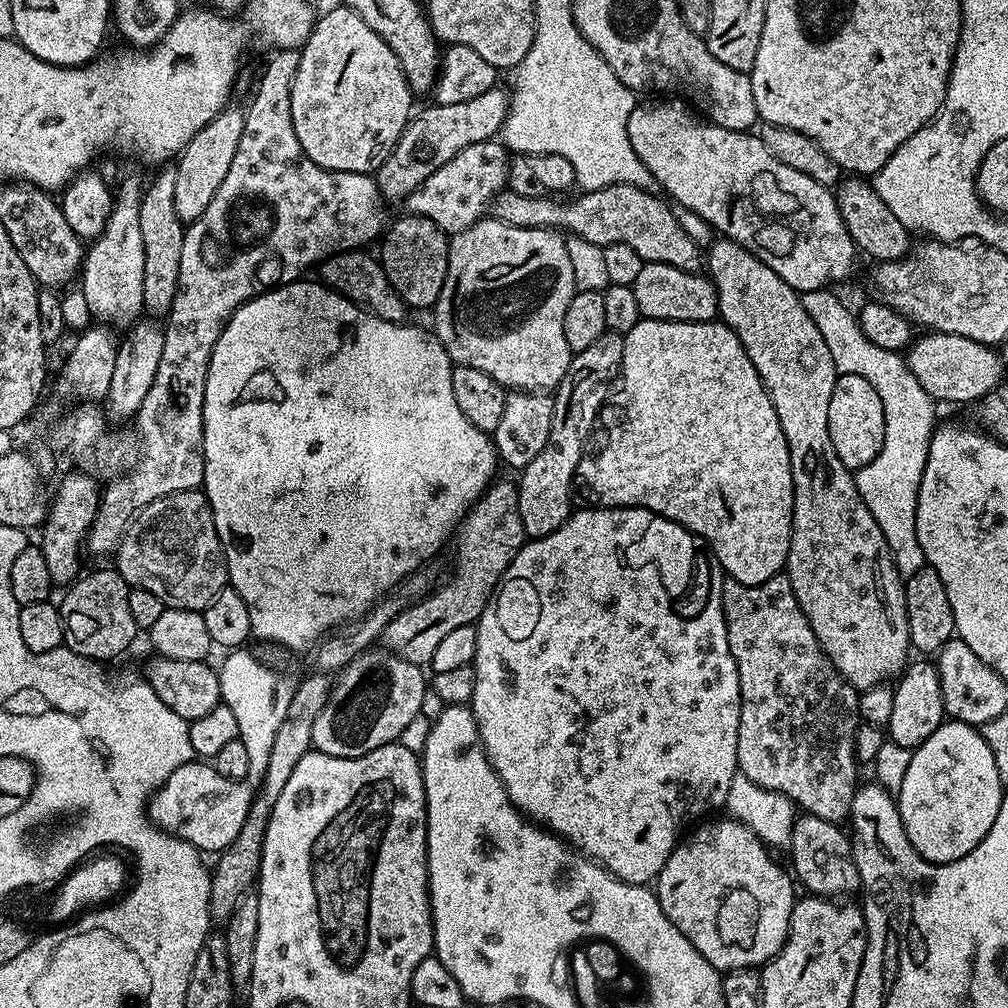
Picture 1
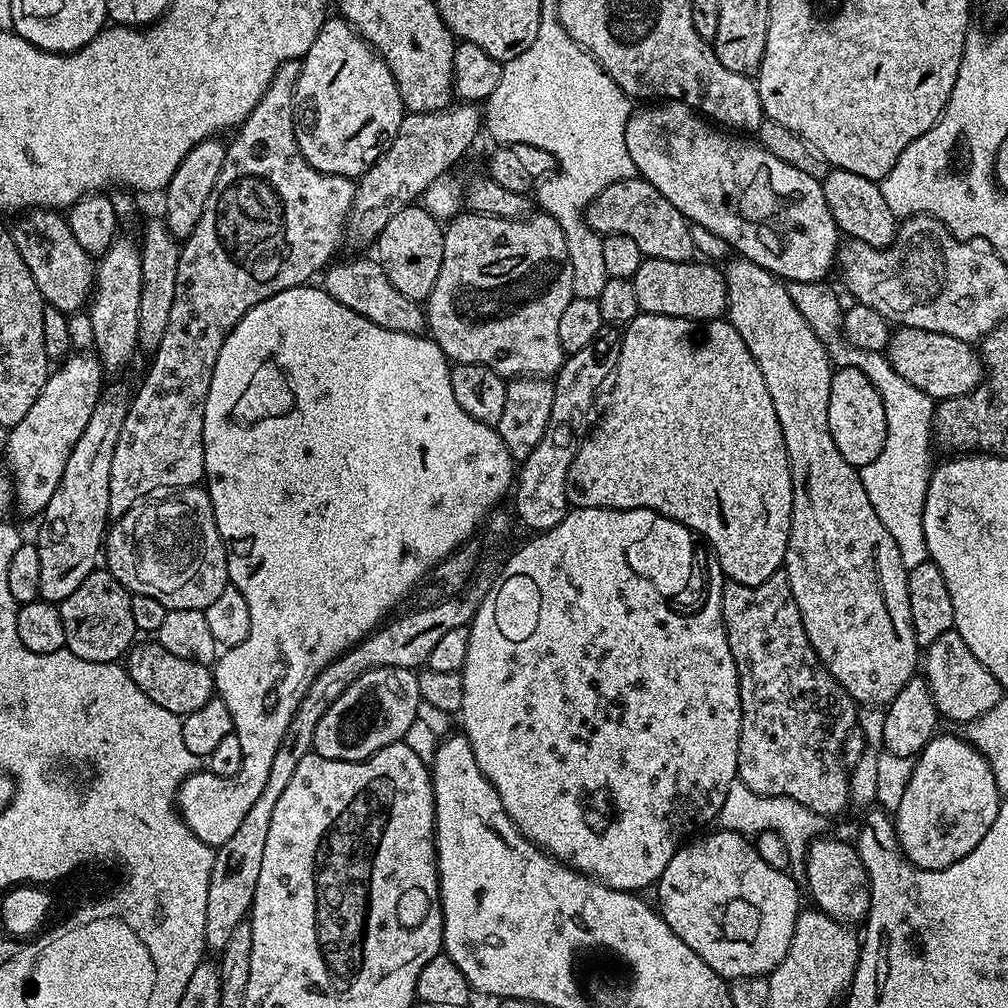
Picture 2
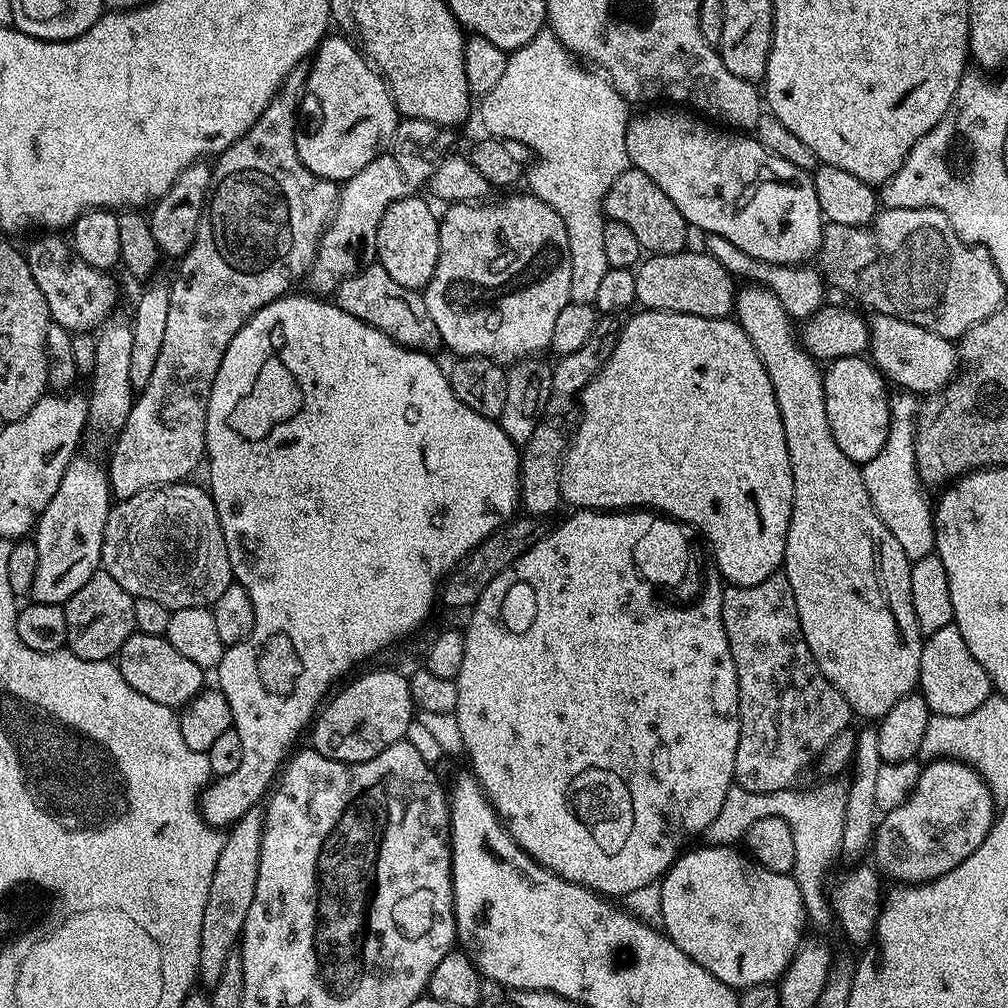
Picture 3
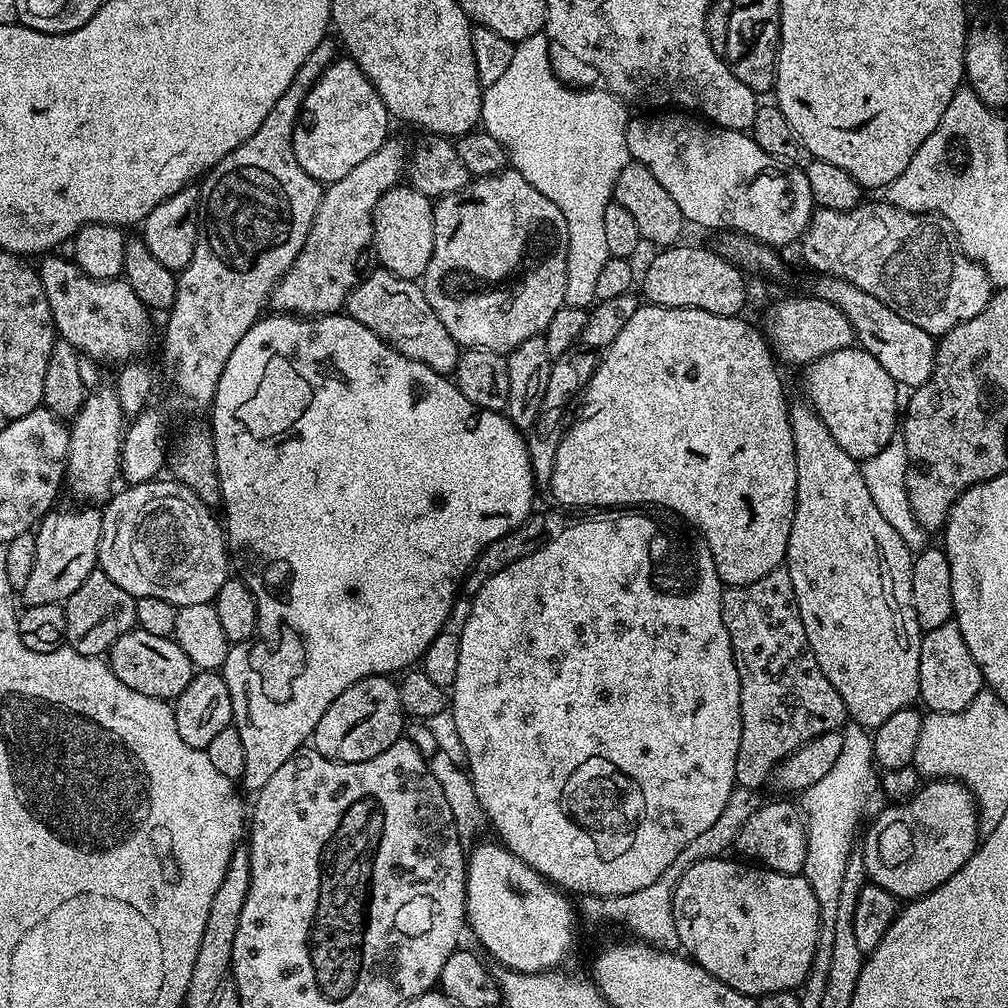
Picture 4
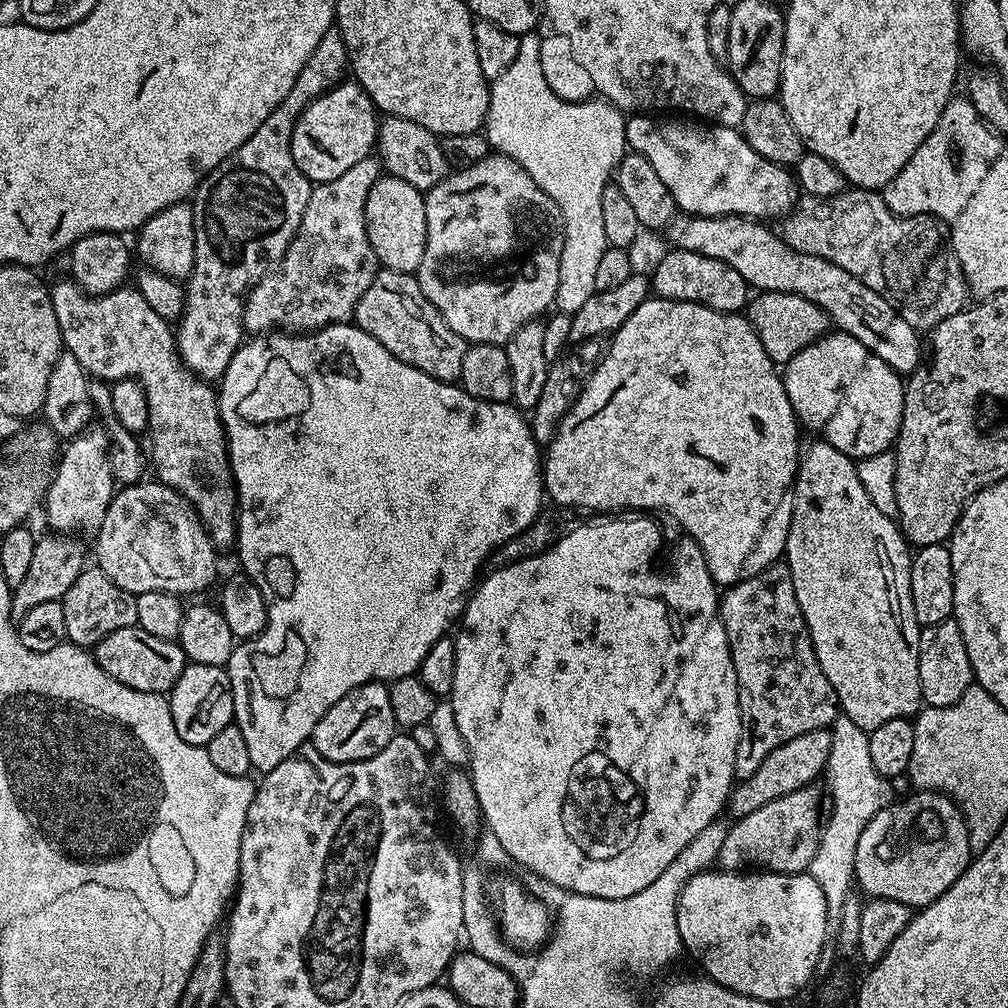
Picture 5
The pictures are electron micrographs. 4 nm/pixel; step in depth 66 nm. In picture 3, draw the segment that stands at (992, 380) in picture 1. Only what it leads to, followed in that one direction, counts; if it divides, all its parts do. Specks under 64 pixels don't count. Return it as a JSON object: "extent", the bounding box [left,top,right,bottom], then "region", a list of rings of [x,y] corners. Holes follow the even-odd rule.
{"extent":[870,315,958,394],"region":[[[877,315],[875,319],[870,324],[870,359],[893,385],[897,384],[897,389],[913,394],[936,392],[946,387],[957,375],[958,348],[953,341],[902,318]]]}

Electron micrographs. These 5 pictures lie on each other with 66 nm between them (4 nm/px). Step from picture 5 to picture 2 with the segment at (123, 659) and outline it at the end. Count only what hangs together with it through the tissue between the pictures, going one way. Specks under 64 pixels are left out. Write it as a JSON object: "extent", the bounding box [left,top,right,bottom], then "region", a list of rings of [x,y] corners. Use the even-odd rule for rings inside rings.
{"extent":[126,642,214,718],"region":[[[155,642],[139,644],[127,653],[126,667],[134,686],[138,686],[150,702],[158,702],[158,706],[170,710],[170,714],[183,718],[194,714],[194,710],[201,709],[208,700],[213,699],[214,672],[209,665],[178,658],[178,654],[170,654],[170,650]]]}

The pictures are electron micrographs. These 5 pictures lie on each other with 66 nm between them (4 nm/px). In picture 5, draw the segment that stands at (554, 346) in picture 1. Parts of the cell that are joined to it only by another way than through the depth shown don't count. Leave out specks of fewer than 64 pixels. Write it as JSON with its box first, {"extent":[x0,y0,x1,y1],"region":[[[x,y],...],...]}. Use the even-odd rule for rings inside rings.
{"extent":[414,154,564,345],"region":[[[490,154],[478,162],[461,167],[459,170],[449,171],[442,182],[429,188],[424,201],[426,202],[426,250],[422,253],[420,268],[414,274],[417,282],[422,286],[422,294],[426,294],[428,301],[436,307],[438,314],[446,318],[446,326],[454,330],[469,344],[498,344],[505,345],[508,339],[526,322],[539,320],[555,305],[558,294],[558,270],[562,258],[562,246],[564,245],[564,219],[558,210],[556,203],[530,178],[526,170],[518,162],[514,162],[508,156]]]}

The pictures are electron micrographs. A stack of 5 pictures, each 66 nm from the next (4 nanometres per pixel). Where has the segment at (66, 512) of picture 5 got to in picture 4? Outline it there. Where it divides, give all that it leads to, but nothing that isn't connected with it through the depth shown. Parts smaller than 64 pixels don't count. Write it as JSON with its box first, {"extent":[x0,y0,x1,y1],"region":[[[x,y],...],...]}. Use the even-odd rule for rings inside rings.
{"extent":[66,386,126,502],"region":[[[101,386],[89,391],[83,406],[71,418],[68,429],[68,466],[66,488],[80,502],[104,502],[113,495],[112,483],[120,471],[120,447],[124,441],[126,417],[118,402],[115,387]]]}

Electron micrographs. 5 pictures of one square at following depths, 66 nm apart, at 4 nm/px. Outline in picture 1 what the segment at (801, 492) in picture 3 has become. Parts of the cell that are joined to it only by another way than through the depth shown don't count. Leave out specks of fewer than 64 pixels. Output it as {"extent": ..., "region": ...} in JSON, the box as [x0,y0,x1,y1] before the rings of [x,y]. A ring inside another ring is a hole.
{"extent":[706,238,910,690],"region":[[[727,238],[713,239],[706,249],[706,272],[718,294],[719,319],[727,328],[734,330],[734,334],[738,338],[738,342],[742,342],[750,362],[754,362],[754,370],[758,370],[758,374],[764,380],[770,402],[778,414],[778,422],[782,422],[782,434],[786,434],[786,442],[790,450],[792,493],[794,494],[792,537],[790,538],[786,574],[794,586],[794,594],[798,598],[822,650],[830,658],[830,662],[838,670],[840,677],[857,690],[876,688],[882,683],[899,677],[910,660],[910,655],[908,656],[908,652],[910,653],[908,615],[906,614],[906,594],[904,593],[905,581],[902,579],[900,571],[894,566],[890,546],[886,546],[886,538],[882,538],[882,530],[878,530],[878,522],[874,522],[874,514],[870,514],[870,510],[866,510],[866,502],[862,502],[862,498],[858,494],[855,475],[846,466],[842,466],[842,458],[838,458],[838,454],[834,454],[834,442],[830,442],[830,426],[828,425],[830,394],[834,394],[834,382],[838,375],[834,366],[834,358],[830,358],[830,350],[822,338],[822,330],[818,330],[818,326],[814,326],[814,318],[810,318],[810,314],[806,314],[806,306],[802,306],[800,301],[801,293],[794,291],[786,282],[782,282],[782,278],[778,278],[778,274],[774,274],[774,270],[770,270],[770,266],[766,266],[766,262],[759,260],[753,252],[738,246],[738,242]]]}

